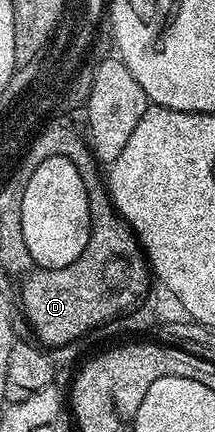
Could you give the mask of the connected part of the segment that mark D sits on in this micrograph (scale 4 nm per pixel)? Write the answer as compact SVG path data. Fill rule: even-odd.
M102 180L88 182L86 191L90 201L90 239L84 252L80 252L80 256L70 266L53 271L45 269L43 275L35 275L27 280L25 293L20 297L25 325L28 330L30 326L31 332L35 334L33 337L46 348L77 343L77 338L84 337L89 330L97 331L103 324L136 311L151 290L152 271L148 259L138 243L138 237L114 209L107 183Z

